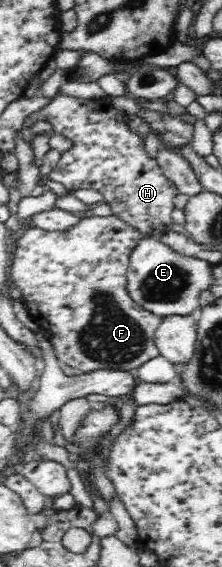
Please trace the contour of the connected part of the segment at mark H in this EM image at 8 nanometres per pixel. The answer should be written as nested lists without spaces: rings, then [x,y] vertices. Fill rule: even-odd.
[[[57,93],[44,109],[32,113],[24,121],[24,126],[31,124],[30,120],[34,117],[35,122],[45,118],[52,123],[54,132],[64,135],[71,141],[71,146],[66,151],[60,152],[57,164],[47,174],[52,181],[62,183],[70,193],[77,189],[96,189],[104,195],[103,202],[111,206],[112,213],[136,226],[144,239],[152,237],[160,239],[173,225],[171,213],[175,208],[174,197],[179,193],[178,186],[163,174],[164,170],[158,164],[157,158],[148,154],[144,138],[130,126],[128,116],[128,113],[114,106],[109,97],[80,99]]]

